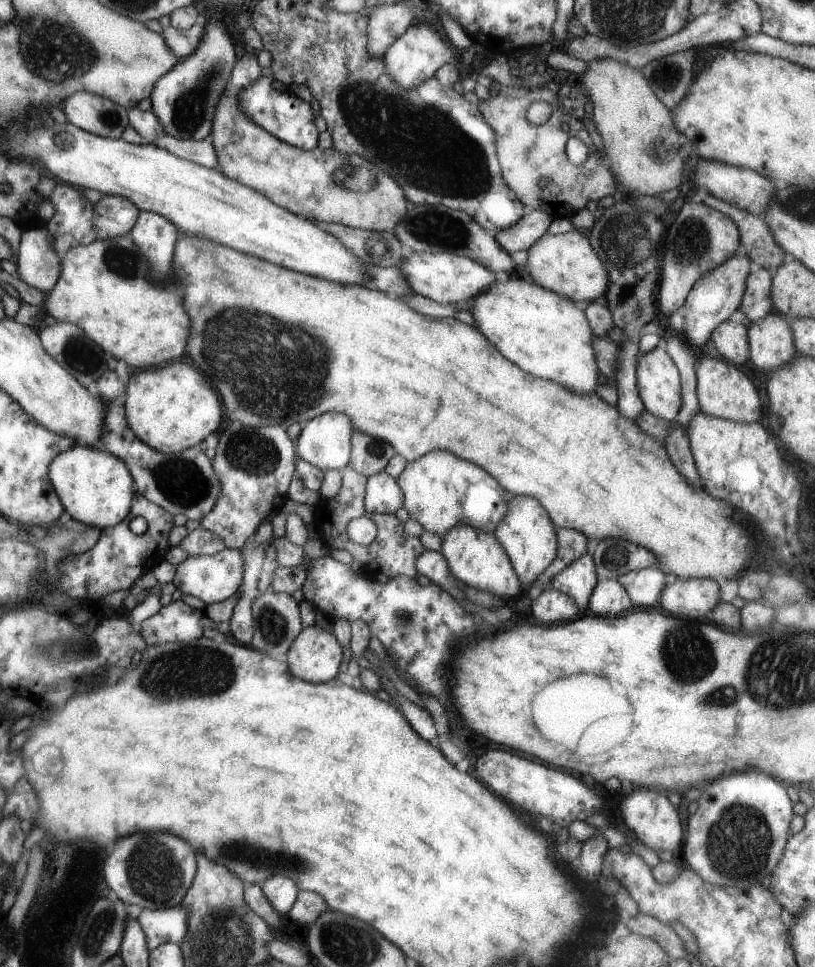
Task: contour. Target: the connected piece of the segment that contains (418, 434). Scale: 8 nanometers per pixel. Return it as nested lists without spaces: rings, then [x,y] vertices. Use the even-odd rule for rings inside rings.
[[[180,238],[176,252],[174,252],[174,270],[184,282],[184,304],[188,310],[188,316],[192,320],[190,340],[188,340],[188,356],[200,366],[204,376],[210,380],[210,384],[220,392],[224,410],[230,420],[238,420],[244,426],[270,426],[280,424],[285,428],[291,424],[307,423],[318,414],[324,412],[342,412],[349,418],[353,428],[361,433],[369,434],[380,441],[388,442],[396,448],[396,452],[406,458],[407,462],[415,461],[424,456],[430,450],[450,450],[456,456],[470,460],[478,466],[482,466],[488,474],[492,474],[500,486],[504,486],[511,495],[528,494],[534,497],[543,508],[547,510],[551,521],[558,529],[574,529],[585,534],[589,539],[598,538],[614,539],[624,538],[624,541],[640,544],[655,554],[658,566],[666,574],[673,574],[678,579],[714,579],[738,578],[749,570],[750,560],[754,556],[755,542],[748,534],[745,526],[740,524],[740,517],[735,513],[723,514],[725,506],[730,506],[728,501],[711,497],[703,487],[691,485],[686,477],[675,469],[672,459],[669,457],[665,446],[654,441],[647,435],[636,422],[624,417],[624,424],[616,406],[607,404],[602,397],[594,393],[572,394],[570,390],[562,388],[561,384],[552,382],[542,377],[535,377],[530,373],[520,370],[510,360],[506,360],[498,349],[474,326],[462,323],[452,318],[432,318],[422,316],[415,310],[406,306],[401,300],[388,296],[386,293],[376,291],[372,287],[362,285],[345,285],[327,281],[309,274],[302,274],[286,267],[274,266],[271,262],[264,262],[260,258],[234,252],[234,249],[224,245],[202,242],[198,238]],[[230,292],[246,292],[248,296],[254,296],[254,306],[250,302],[250,308],[238,314],[234,294]],[[618,426],[624,426],[618,436]]]

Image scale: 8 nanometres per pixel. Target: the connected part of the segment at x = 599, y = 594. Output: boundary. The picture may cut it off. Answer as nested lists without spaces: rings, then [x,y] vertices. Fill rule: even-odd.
[[[598,581],[590,593],[586,610],[601,617],[622,614],[634,606],[626,589],[618,581]]]

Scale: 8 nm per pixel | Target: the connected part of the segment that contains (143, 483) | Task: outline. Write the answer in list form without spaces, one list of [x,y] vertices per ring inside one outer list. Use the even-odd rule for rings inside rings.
[[[105,406],[105,423],[102,425],[100,447],[118,457],[129,468],[136,482],[136,494],[142,495],[170,514],[184,514],[190,520],[201,520],[215,505],[222,485],[210,458],[199,445],[177,453],[161,453],[142,442],[129,427],[123,406]]]

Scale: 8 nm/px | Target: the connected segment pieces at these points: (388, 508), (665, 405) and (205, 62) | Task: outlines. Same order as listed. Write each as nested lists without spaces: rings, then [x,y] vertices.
[[[386,471],[367,477],[365,509],[372,513],[395,513],[403,506],[403,492],[396,479]]]
[[[661,344],[638,358],[636,368],[637,387],[645,409],[670,423],[683,403],[674,359]]]
[[[217,12],[207,20],[194,52],[163,74],[151,92],[151,110],[162,122],[166,134],[186,140],[200,140],[211,134],[219,98],[230,87],[229,78],[236,61],[232,37],[223,21],[222,12]]]

